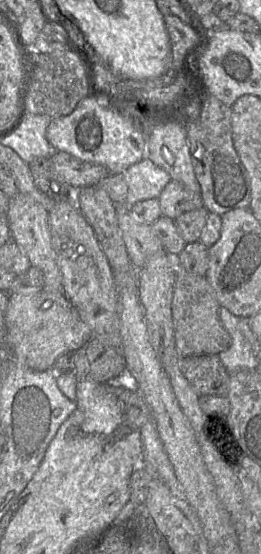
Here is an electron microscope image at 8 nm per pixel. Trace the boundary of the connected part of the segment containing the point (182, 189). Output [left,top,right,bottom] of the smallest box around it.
[159,180,204,220]

